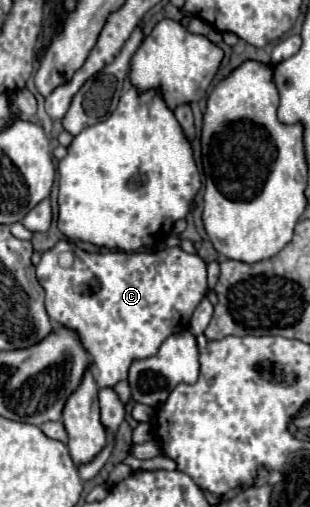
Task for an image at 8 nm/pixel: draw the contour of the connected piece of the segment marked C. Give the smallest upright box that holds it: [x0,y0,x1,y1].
[37,241,207,389]

